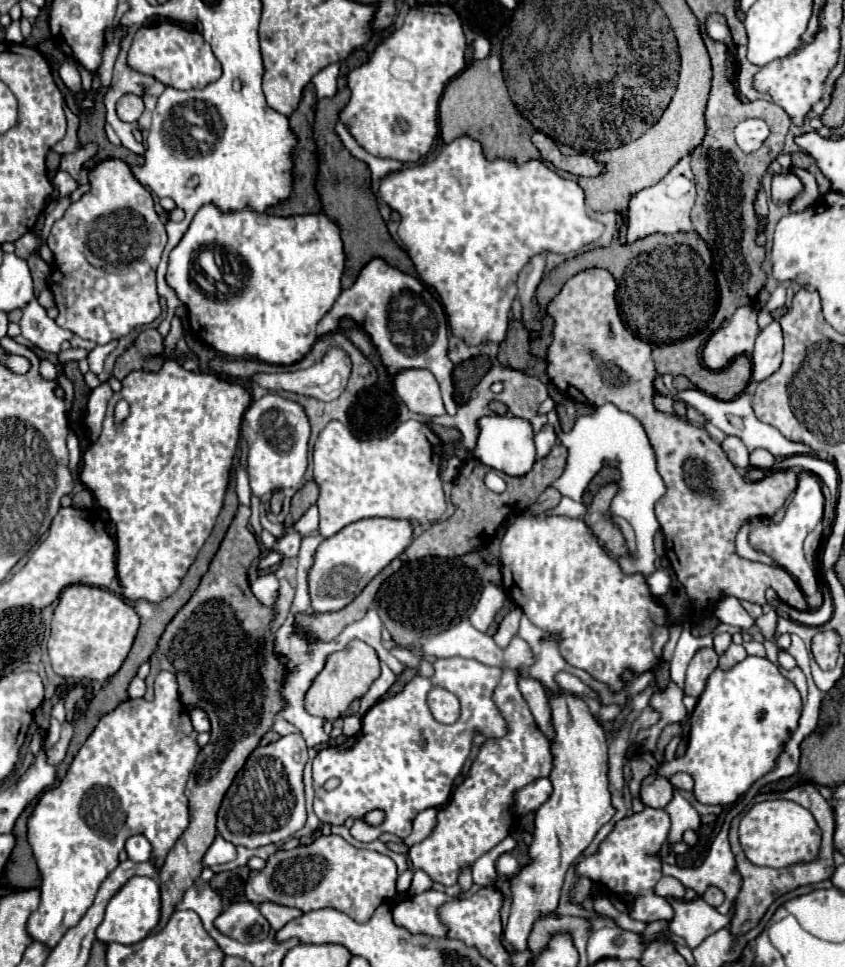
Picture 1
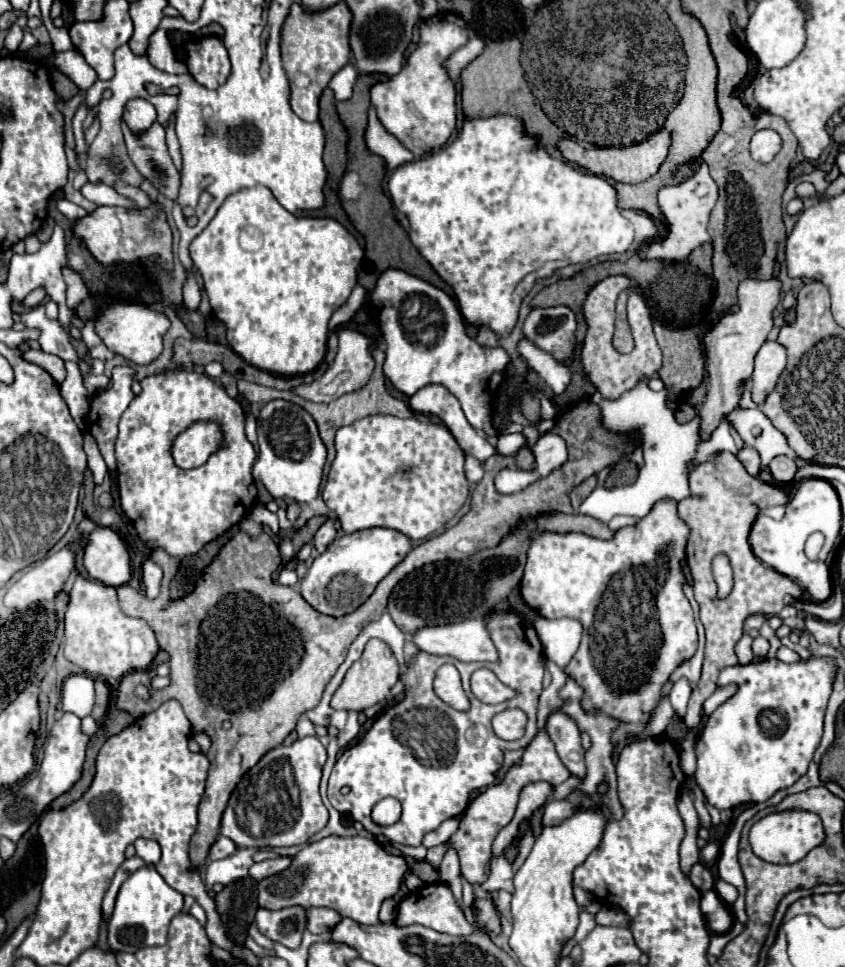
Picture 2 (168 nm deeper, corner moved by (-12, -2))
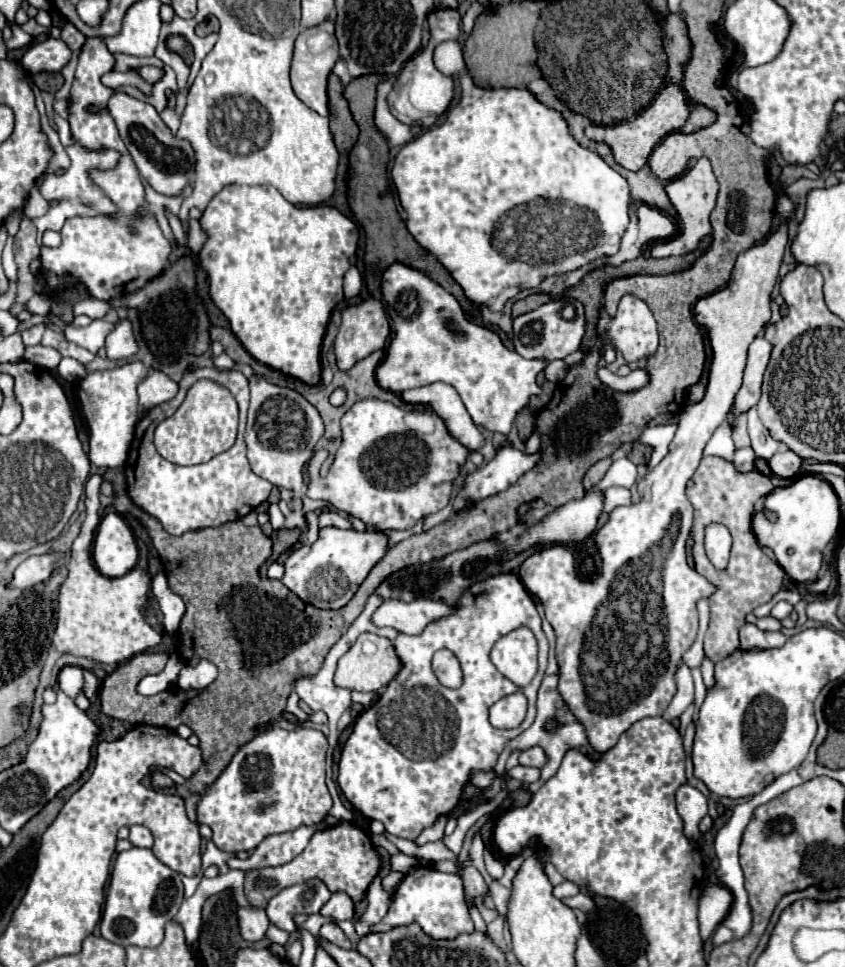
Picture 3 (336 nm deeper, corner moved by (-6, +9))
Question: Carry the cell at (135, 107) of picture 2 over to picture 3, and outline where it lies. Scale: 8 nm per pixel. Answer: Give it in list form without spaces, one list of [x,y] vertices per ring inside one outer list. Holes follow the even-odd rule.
[[[116,92],[108,100],[108,110],[120,130],[120,138],[124,140],[132,160],[136,162],[136,168],[140,176],[160,194],[164,196],[176,196],[182,192],[182,188],[194,180],[194,152],[186,140],[174,140],[170,130],[160,120],[158,112],[152,104],[142,102],[126,92]]]

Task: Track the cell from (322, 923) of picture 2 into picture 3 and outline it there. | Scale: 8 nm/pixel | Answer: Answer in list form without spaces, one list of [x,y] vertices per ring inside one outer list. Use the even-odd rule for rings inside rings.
[[[336,892],[326,902],[326,906],[322,906],[320,914],[326,918],[332,918],[332,920],[352,920],[354,918],[354,902],[350,900],[348,894]]]

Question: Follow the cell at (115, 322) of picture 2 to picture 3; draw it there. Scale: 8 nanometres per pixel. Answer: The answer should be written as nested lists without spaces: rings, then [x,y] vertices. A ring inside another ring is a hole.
[[[120,316],[112,332],[106,336],[106,354],[110,360],[128,360],[136,352],[138,352],[138,342],[134,336],[132,322]]]

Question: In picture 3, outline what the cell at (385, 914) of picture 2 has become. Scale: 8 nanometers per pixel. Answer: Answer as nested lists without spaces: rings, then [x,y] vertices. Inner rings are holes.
[[[372,884],[368,888],[366,898],[368,898],[368,906],[366,906],[364,914],[354,922],[358,936],[368,934],[370,926],[378,924],[386,916],[386,910],[390,908],[390,900],[392,900],[392,896],[382,886],[376,886],[376,884]]]

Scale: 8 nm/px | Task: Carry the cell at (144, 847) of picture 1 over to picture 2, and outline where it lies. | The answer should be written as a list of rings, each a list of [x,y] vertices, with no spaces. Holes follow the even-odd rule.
[[[136,839],[134,843],[136,855],[142,857],[148,865],[156,865],[160,861],[160,845],[152,839]]]

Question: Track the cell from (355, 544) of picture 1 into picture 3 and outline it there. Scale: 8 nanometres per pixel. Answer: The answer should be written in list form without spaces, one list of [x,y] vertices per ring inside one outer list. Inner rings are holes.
[[[322,528],[314,544],[294,550],[284,562],[286,572],[282,584],[290,588],[298,598],[316,608],[342,608],[356,594],[368,572],[382,560],[388,550],[388,536],[382,530],[340,530]]]

